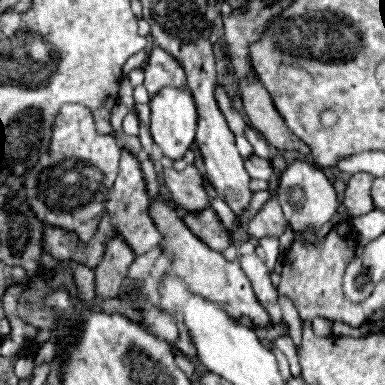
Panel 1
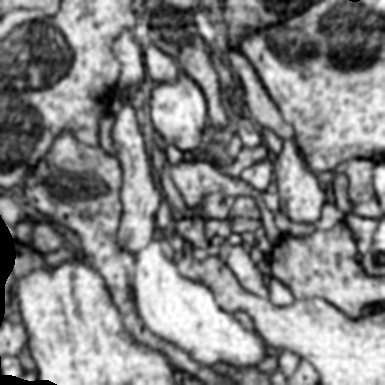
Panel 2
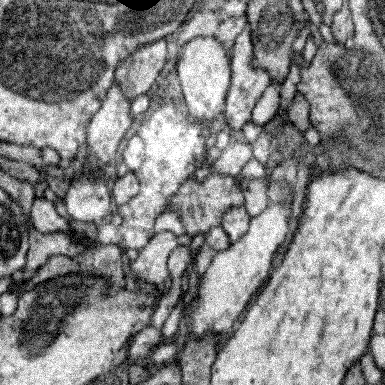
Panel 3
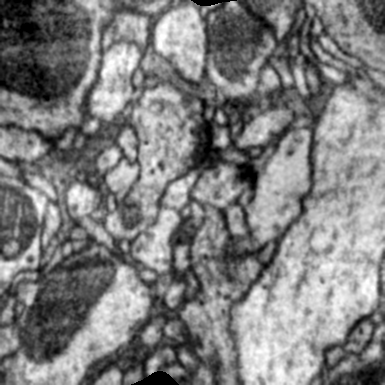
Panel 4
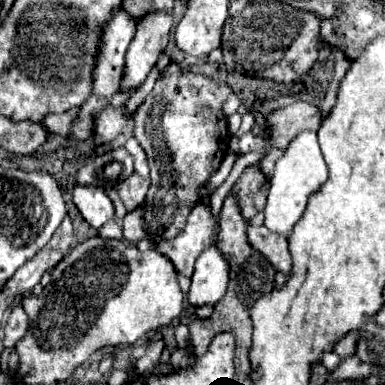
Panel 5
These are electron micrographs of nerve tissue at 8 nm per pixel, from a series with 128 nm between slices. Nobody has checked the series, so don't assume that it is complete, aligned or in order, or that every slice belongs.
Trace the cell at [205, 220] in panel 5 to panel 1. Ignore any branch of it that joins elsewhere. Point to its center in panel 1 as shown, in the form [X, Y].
[261, 279]

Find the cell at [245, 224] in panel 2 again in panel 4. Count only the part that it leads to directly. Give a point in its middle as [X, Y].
[220, 184]

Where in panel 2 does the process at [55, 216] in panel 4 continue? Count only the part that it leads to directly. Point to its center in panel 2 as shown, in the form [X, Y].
[360, 171]

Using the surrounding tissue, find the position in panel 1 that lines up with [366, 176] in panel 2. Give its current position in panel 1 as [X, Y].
[378, 175]

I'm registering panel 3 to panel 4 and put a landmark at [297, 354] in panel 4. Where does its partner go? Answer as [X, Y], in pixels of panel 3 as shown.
[286, 382]

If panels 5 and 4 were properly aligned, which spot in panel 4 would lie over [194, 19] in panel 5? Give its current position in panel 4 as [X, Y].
[171, 18]

